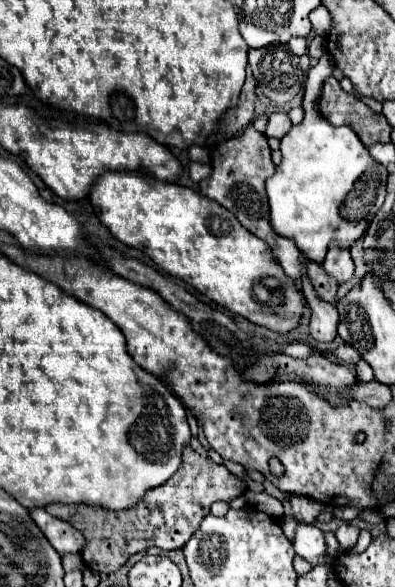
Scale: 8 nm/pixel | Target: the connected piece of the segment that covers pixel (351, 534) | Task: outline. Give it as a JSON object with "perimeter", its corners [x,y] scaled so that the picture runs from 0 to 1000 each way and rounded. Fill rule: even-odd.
{"perimeter":[[[866,894],[851,905],[851,915],[856,915],[856,922],[861,922],[861,928],[866,928],[871,939],[881,939],[886,932],[901,928],[906,911],[911,911],[911,898],[901,898],[901,894]]]}

